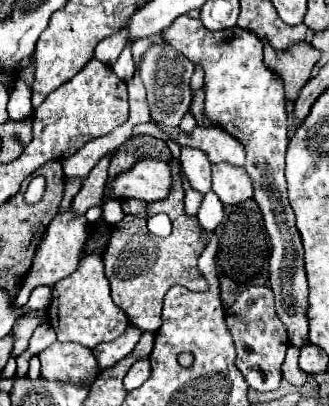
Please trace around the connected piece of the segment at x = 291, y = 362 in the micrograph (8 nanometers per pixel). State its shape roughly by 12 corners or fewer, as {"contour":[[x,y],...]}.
{"contour":[[290,345],[282,375],[288,383],[303,385],[306,373],[298,367],[298,349]]}

